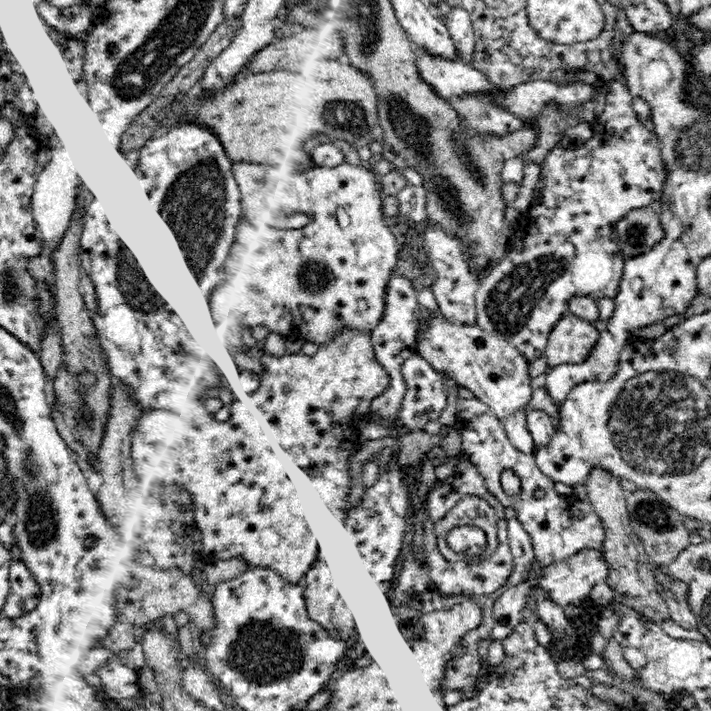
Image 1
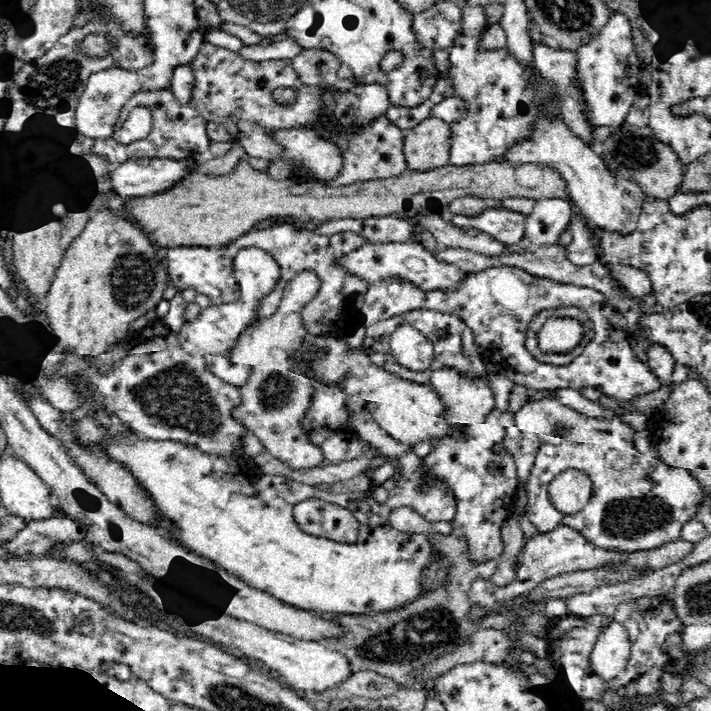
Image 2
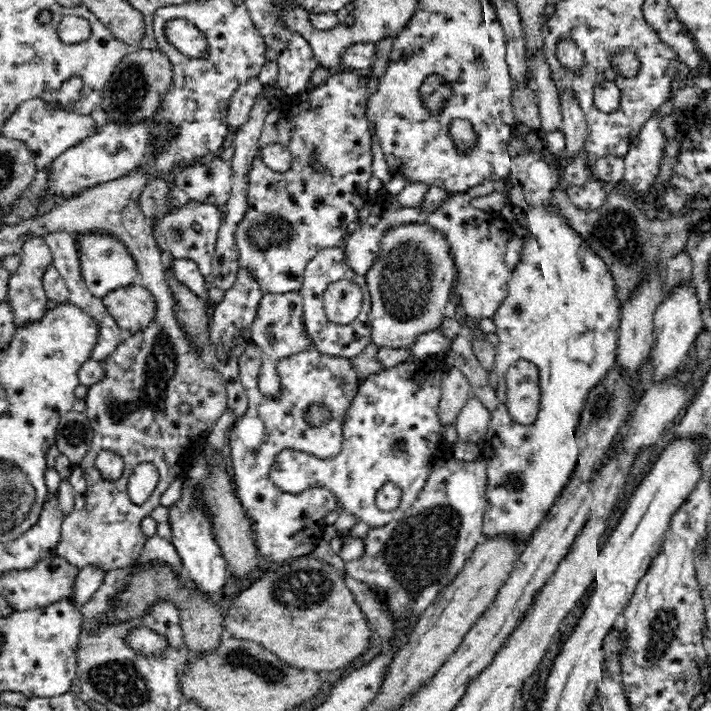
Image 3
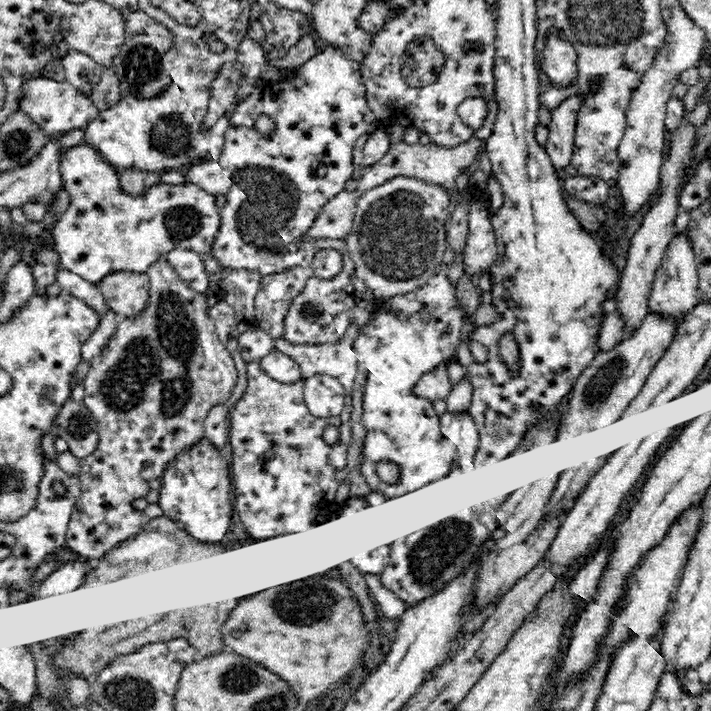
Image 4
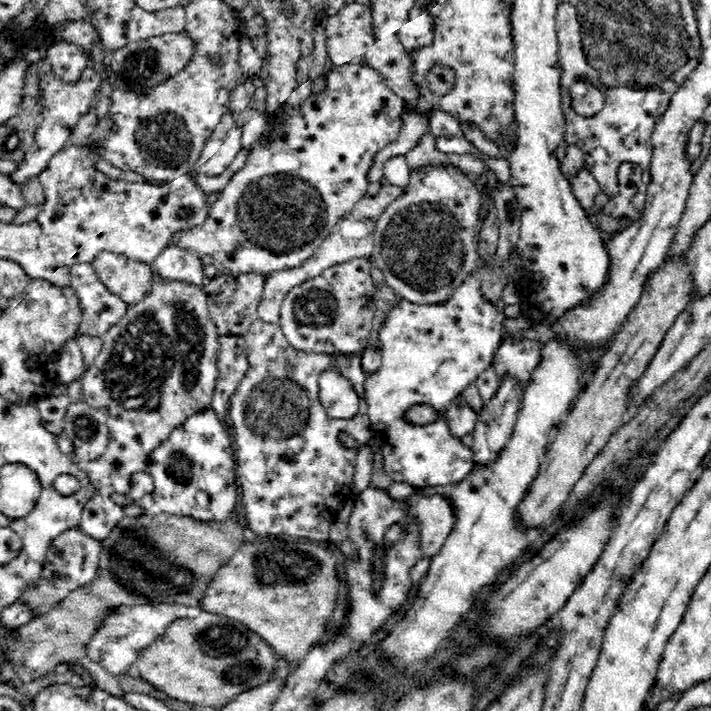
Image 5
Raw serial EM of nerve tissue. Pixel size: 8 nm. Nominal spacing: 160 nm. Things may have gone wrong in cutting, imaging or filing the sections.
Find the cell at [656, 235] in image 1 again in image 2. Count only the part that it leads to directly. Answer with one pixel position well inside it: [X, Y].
[319, 68]

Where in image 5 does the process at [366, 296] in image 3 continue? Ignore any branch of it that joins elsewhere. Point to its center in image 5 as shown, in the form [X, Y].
[333, 315]

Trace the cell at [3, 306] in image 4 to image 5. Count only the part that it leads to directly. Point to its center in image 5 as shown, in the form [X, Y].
[11, 280]

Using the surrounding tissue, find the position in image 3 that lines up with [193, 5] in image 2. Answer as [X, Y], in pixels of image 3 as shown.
[30, 563]

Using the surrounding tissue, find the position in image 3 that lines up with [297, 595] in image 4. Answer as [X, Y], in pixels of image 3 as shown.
[284, 579]

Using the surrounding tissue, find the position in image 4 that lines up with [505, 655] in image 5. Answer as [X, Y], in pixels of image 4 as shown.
[507, 683]

